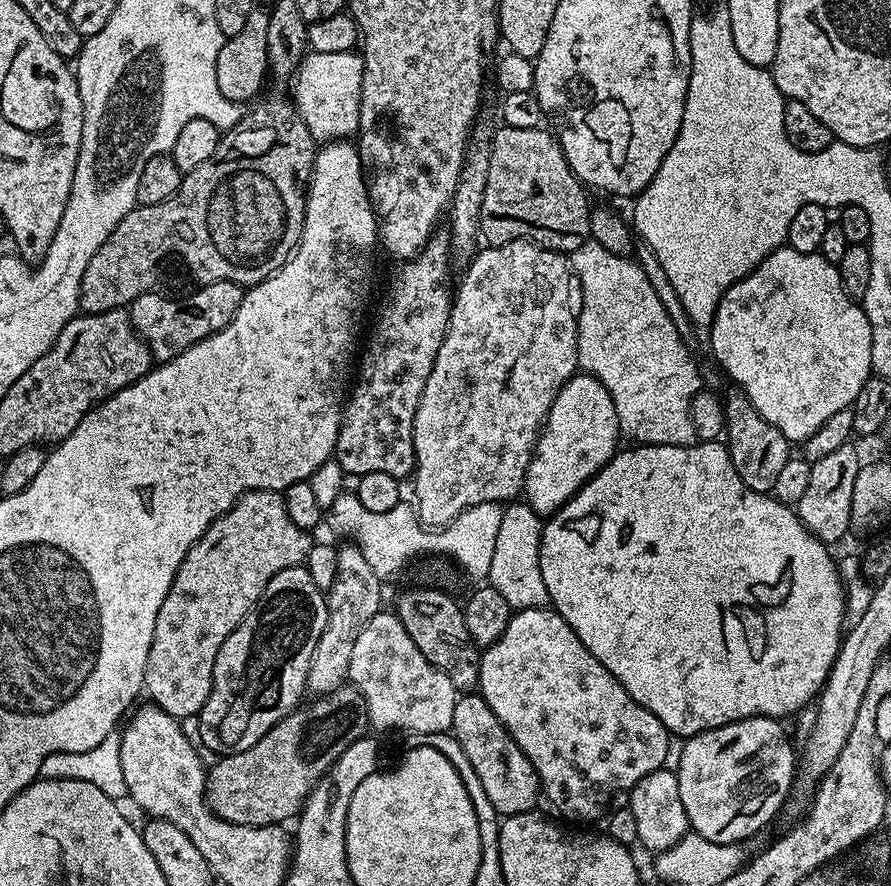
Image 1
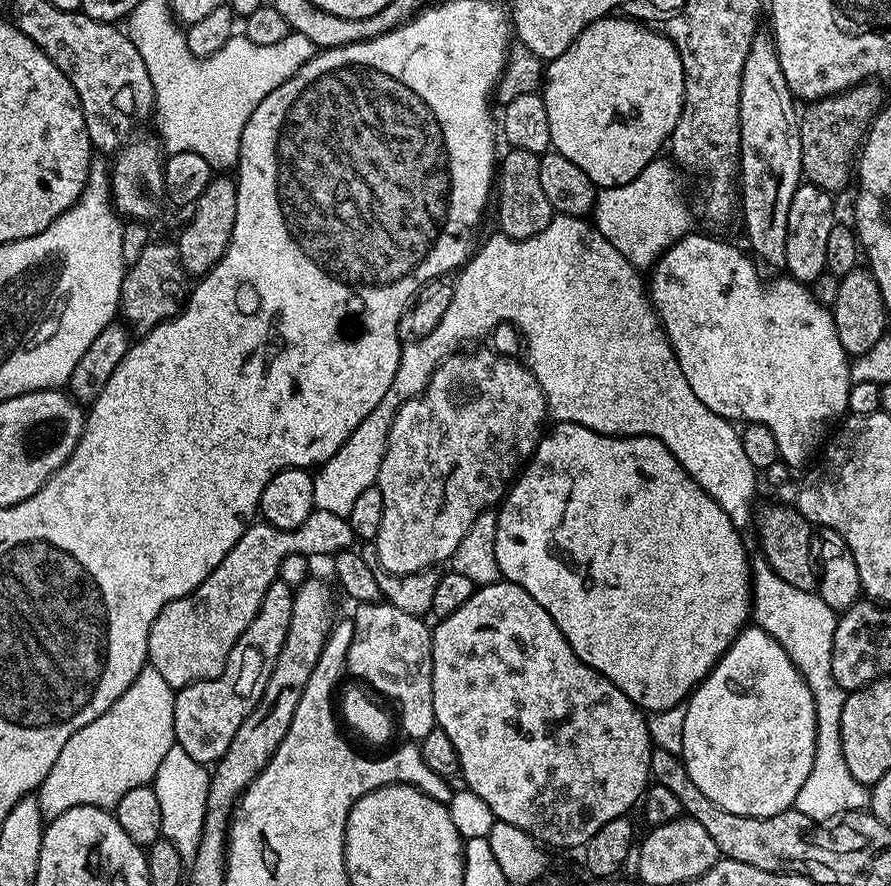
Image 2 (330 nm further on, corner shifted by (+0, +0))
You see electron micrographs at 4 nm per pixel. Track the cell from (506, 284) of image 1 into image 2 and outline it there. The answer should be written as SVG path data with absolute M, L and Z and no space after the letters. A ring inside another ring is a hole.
M488 348L482 349L481 352L472 351L476 350L461 350L447 356L434 370L428 385L396 411L396 417L392 419L392 424L388 428L386 454L382 458L380 473L376 479L376 484L382 490L382 506L384 507L382 526L378 526L378 534L374 543L378 550L378 562L390 574L405 576L415 572L427 572L440 566L436 564L442 563L443 560L444 563L451 561L454 550L458 550L458 542L462 542L466 530L470 530L470 526L478 518L478 514L489 511L503 501L510 485L536 453L536 443L539 442L542 429L545 427L544 420L546 421L548 416L548 407L546 398L542 394L542 386L538 386L531 368L527 363L520 361L519 364L518 361L511 360L508 356L499 356L498 353L491 352Z

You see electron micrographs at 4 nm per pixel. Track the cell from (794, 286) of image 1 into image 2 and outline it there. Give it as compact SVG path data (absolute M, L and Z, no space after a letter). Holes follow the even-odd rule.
M696 235L683 236L678 243L670 246L660 255L660 259L656 261L650 272L652 275L652 284L650 280L652 307L656 309L664 333L668 335L670 346L678 358L678 366L682 366L682 374L686 374L686 382L690 382L690 390L694 390L694 394L698 394L701 402L710 406L710 410L714 410L714 414L733 422L766 426L766 430L770 430L770 434L774 434L774 442L778 442L780 459L788 465L789 469L796 470L800 467L803 469L813 459L814 453L821 447L822 441L829 435L833 425L848 412L848 395L853 385L852 369L848 352L842 350L842 341L838 338L838 330L834 326L832 313L825 305L819 304L814 299L809 285L800 284L787 274L781 275L781 280L772 280L769 284L760 280L759 270L761 271L761 269L758 267L757 261L743 247L741 247L742 249L735 248L734 245L727 244L724 240L715 240L712 236Z

